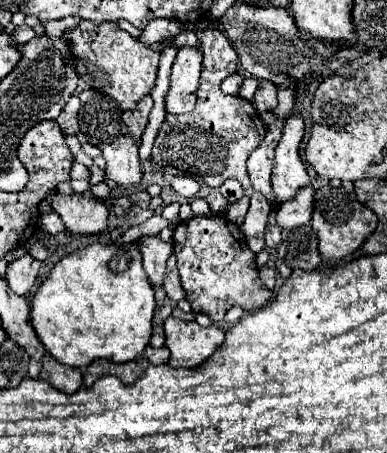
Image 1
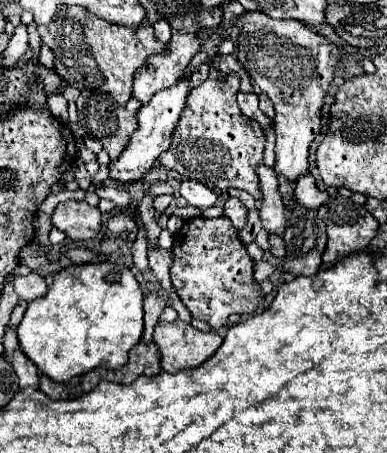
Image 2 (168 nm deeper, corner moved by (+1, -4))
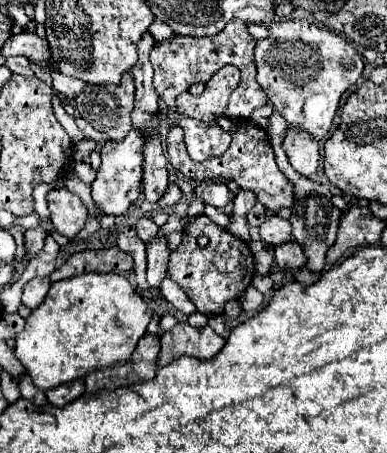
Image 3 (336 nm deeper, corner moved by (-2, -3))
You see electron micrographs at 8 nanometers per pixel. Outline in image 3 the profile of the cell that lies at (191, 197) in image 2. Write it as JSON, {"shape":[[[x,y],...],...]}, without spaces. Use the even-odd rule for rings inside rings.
{"shape":[[[199,183],[193,189],[193,195],[205,205],[213,205],[217,209],[223,209],[231,201],[231,193],[223,183]]]}

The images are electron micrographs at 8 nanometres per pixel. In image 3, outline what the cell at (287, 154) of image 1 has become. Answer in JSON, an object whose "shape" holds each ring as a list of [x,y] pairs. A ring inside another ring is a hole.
{"shape":[[[305,19],[271,23],[269,33],[269,37],[255,45],[257,81],[267,91],[275,111],[285,117],[287,125],[321,141],[329,133],[341,95],[361,77],[363,59],[345,39]]]}

